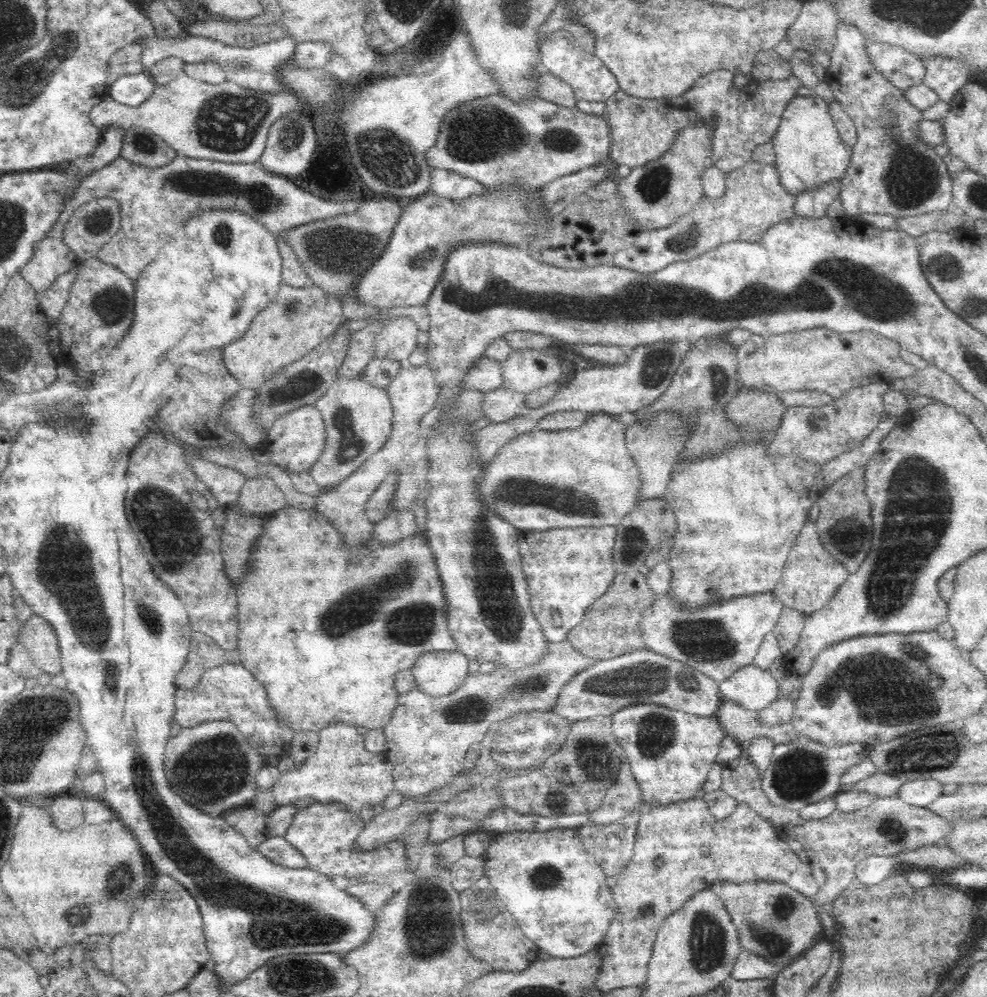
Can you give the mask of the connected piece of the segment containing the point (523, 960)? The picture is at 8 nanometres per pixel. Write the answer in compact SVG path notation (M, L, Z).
M486 875L460 892L460 905L468 948L480 960L484 960L488 970L520 972L537 960L538 954L532 954L534 944L530 944L530 940L522 934L516 920L512 918L512 913L506 910L506 905L498 898Z

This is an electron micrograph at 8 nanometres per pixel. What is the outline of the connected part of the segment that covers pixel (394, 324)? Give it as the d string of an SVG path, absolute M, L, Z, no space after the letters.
M401 316L385 322L373 344L373 358L406 361L418 346L419 328L414 320Z

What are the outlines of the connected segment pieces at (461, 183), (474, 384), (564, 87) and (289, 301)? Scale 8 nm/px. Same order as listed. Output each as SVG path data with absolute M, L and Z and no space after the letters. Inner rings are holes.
M434 168L431 172L431 191L448 201L458 202L470 196L482 196L487 188L468 176L462 176L448 170Z
M484 356L473 362L463 378L467 391L494 391L501 388L502 383L501 363Z
M544 69L544 72L539 72L538 86L535 88L535 96L543 98L548 102L554 102L558 106L572 108L577 101L574 89L564 80L556 78L551 72Z
M282 282L272 304L261 311L252 320L248 332L224 348L228 372L240 382L242 388L250 390L260 388L280 367L294 362L314 350L326 338L331 338L346 322L340 299L315 285L311 288L294 288Z

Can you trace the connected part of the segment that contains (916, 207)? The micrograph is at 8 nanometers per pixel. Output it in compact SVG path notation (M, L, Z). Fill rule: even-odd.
M839 22L835 50L831 56L833 65L827 68L829 83L836 100L842 105L856 125L858 138L852 148L852 162L841 181L839 198L846 217L863 214L888 214L894 217L913 217L922 214L945 214L953 204L953 178L948 174L946 163L928 143L918 137L918 123L924 119L922 111L934 106L939 96L923 82L903 91L896 88L878 72L864 46L866 40L856 25Z

